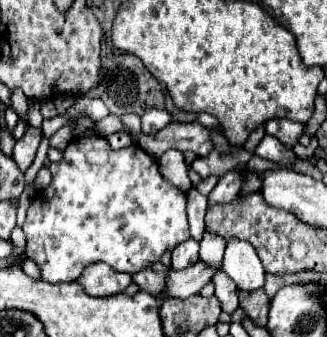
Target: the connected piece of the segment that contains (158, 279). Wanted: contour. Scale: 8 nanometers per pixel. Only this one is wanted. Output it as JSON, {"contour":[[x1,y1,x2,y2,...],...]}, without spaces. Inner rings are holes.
{"contour":[[146,268,146,270,140,270,132,276,132,280,138,284,138,288,142,292,148,292,148,294,158,294,162,292,162,286,166,282,166,274,168,272,154,272,152,268]]}

